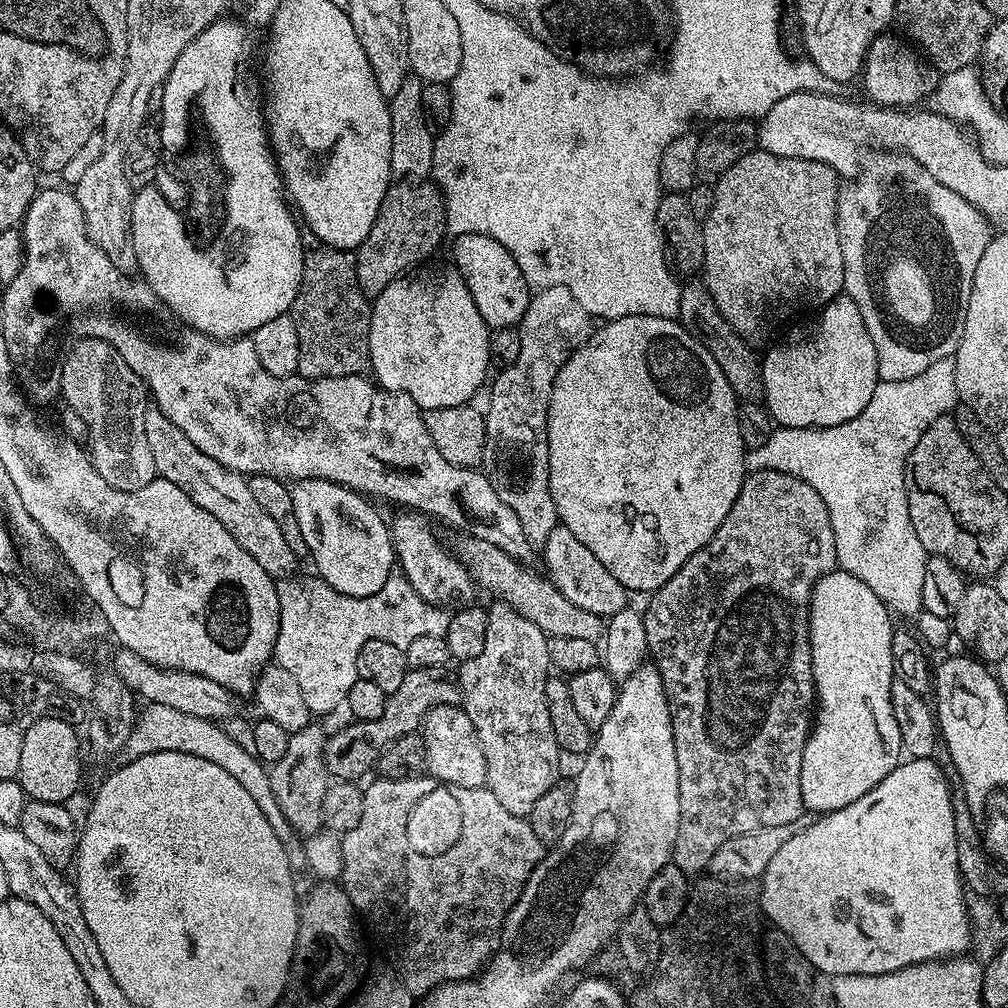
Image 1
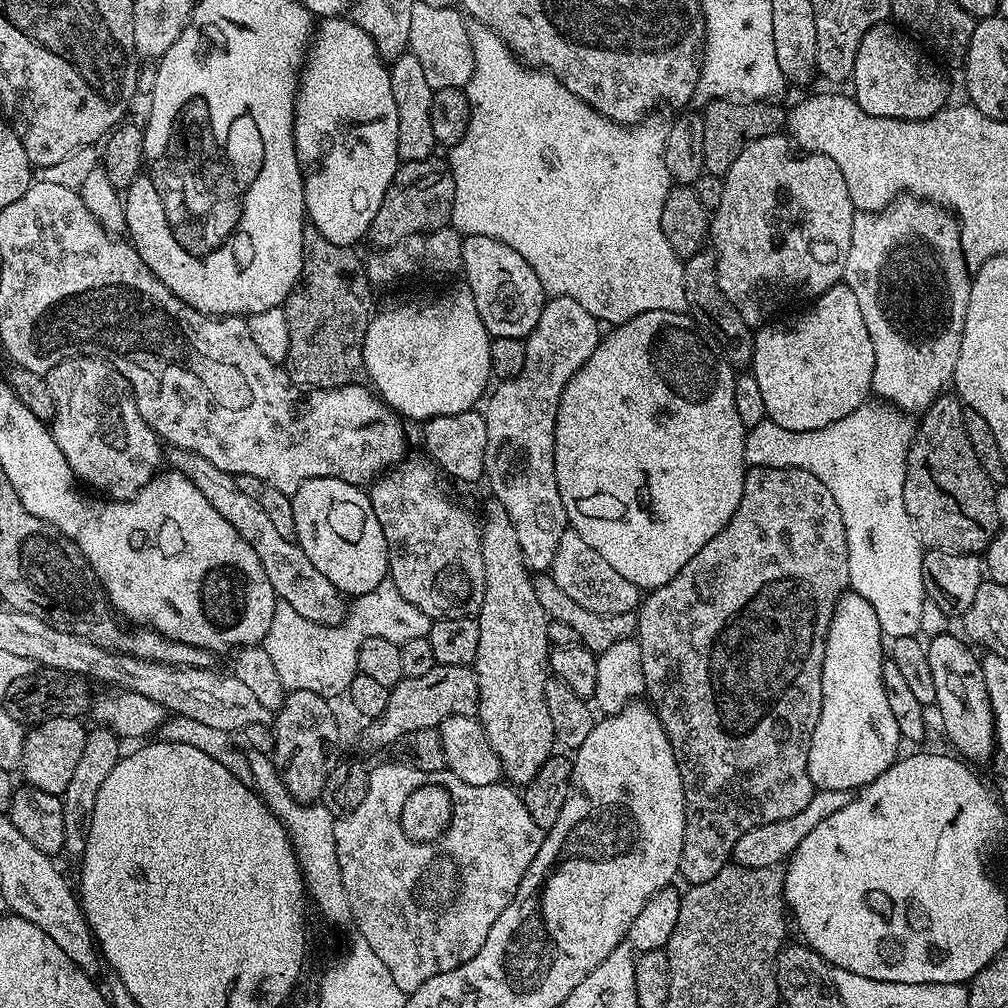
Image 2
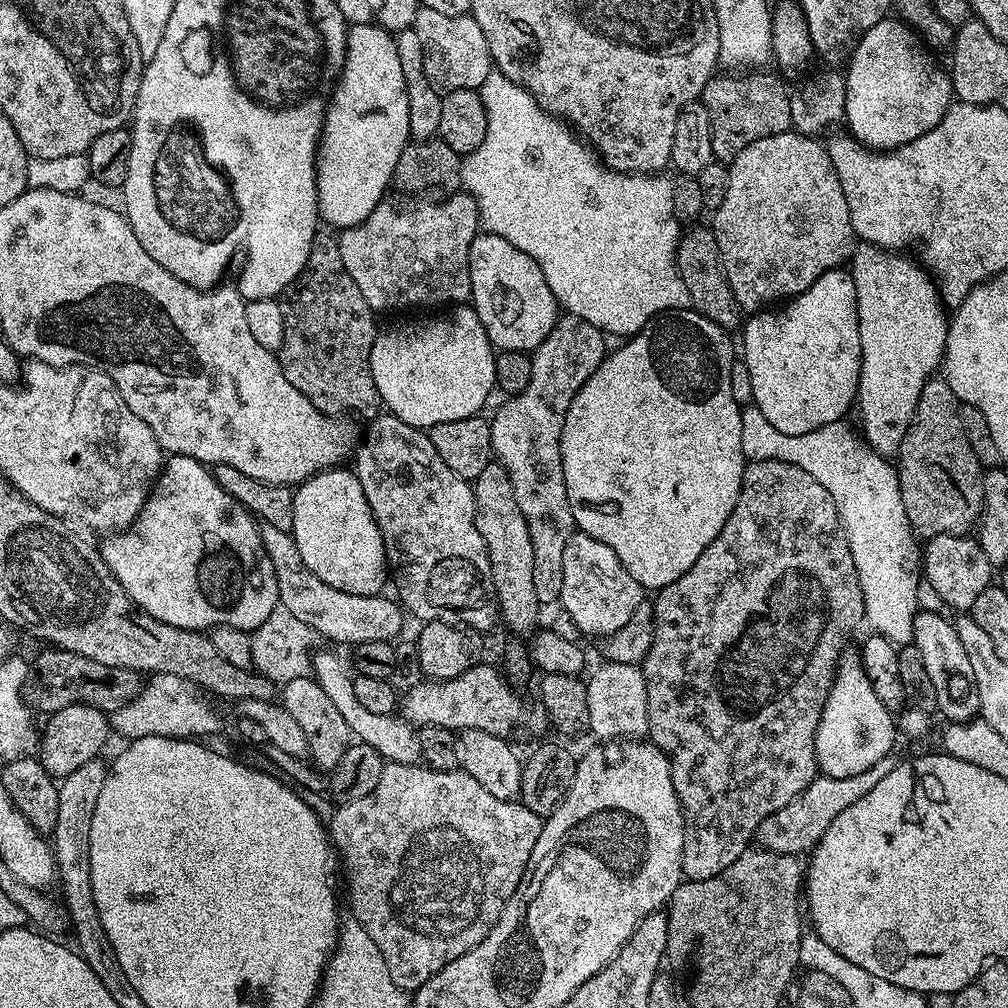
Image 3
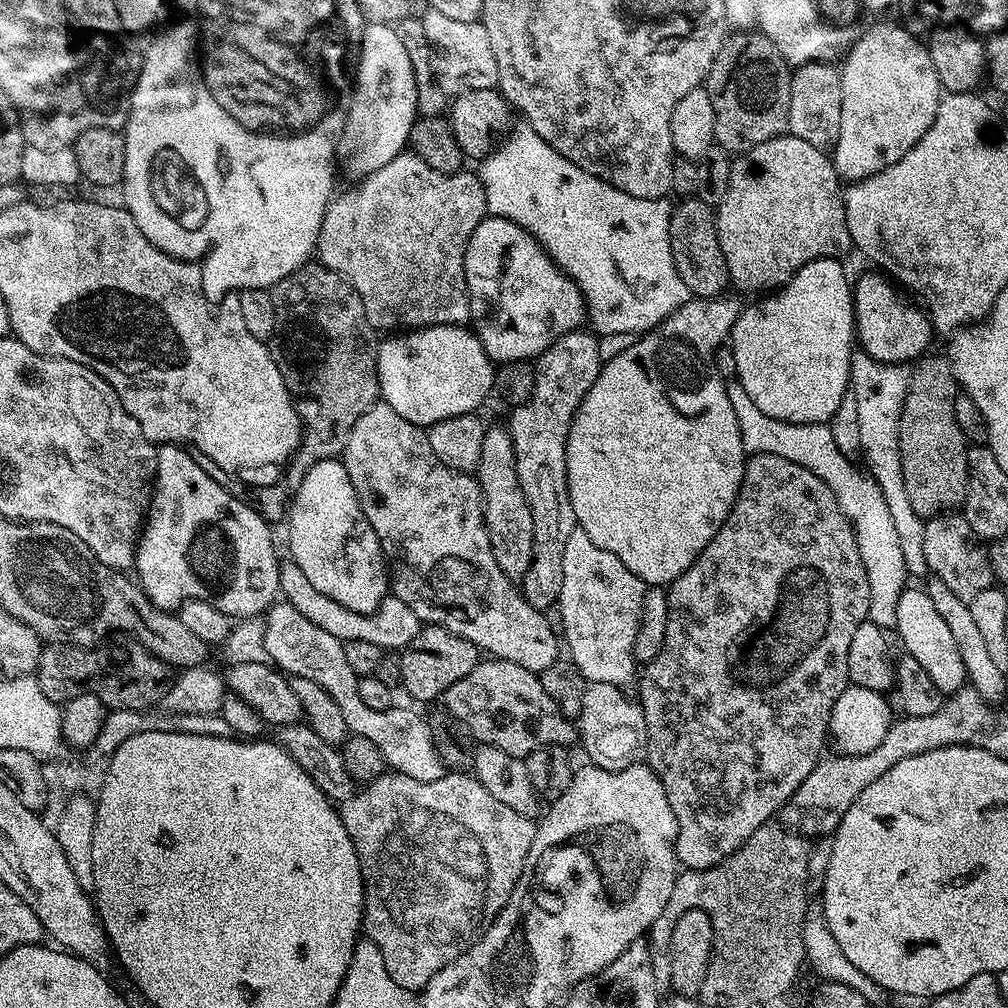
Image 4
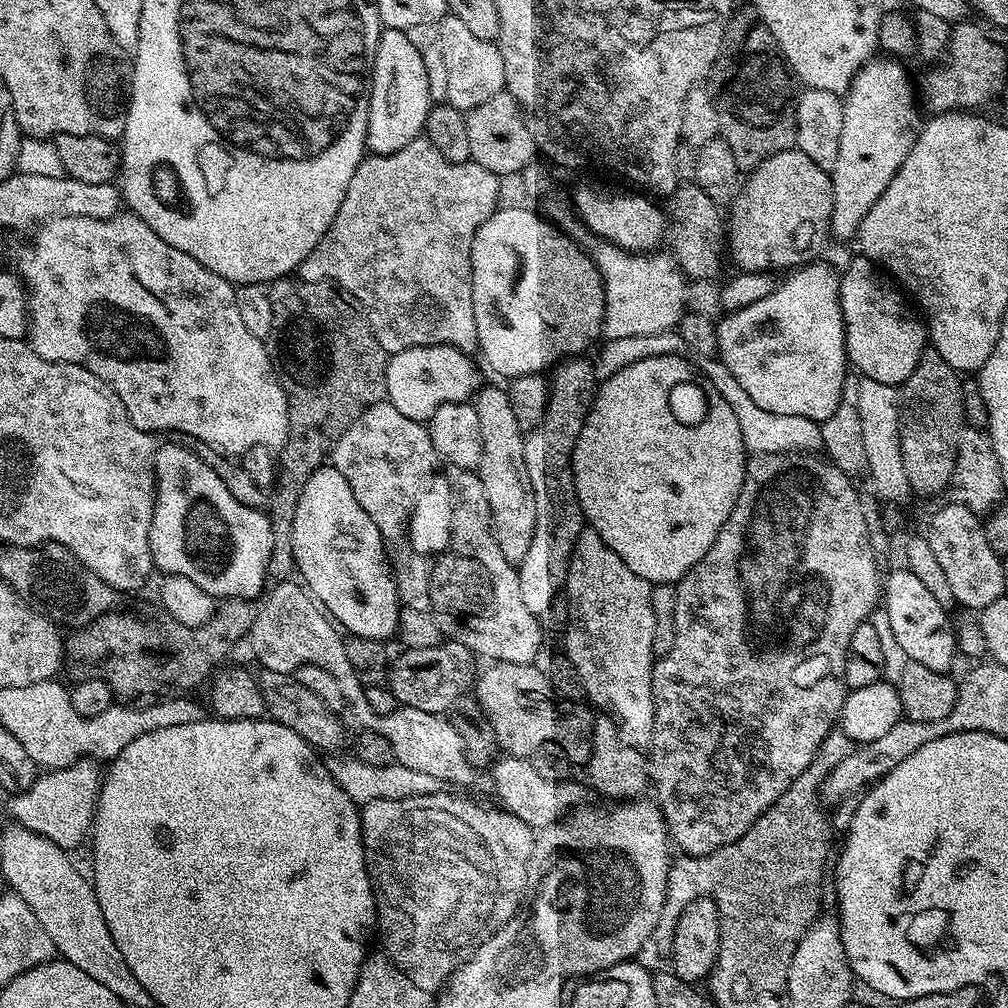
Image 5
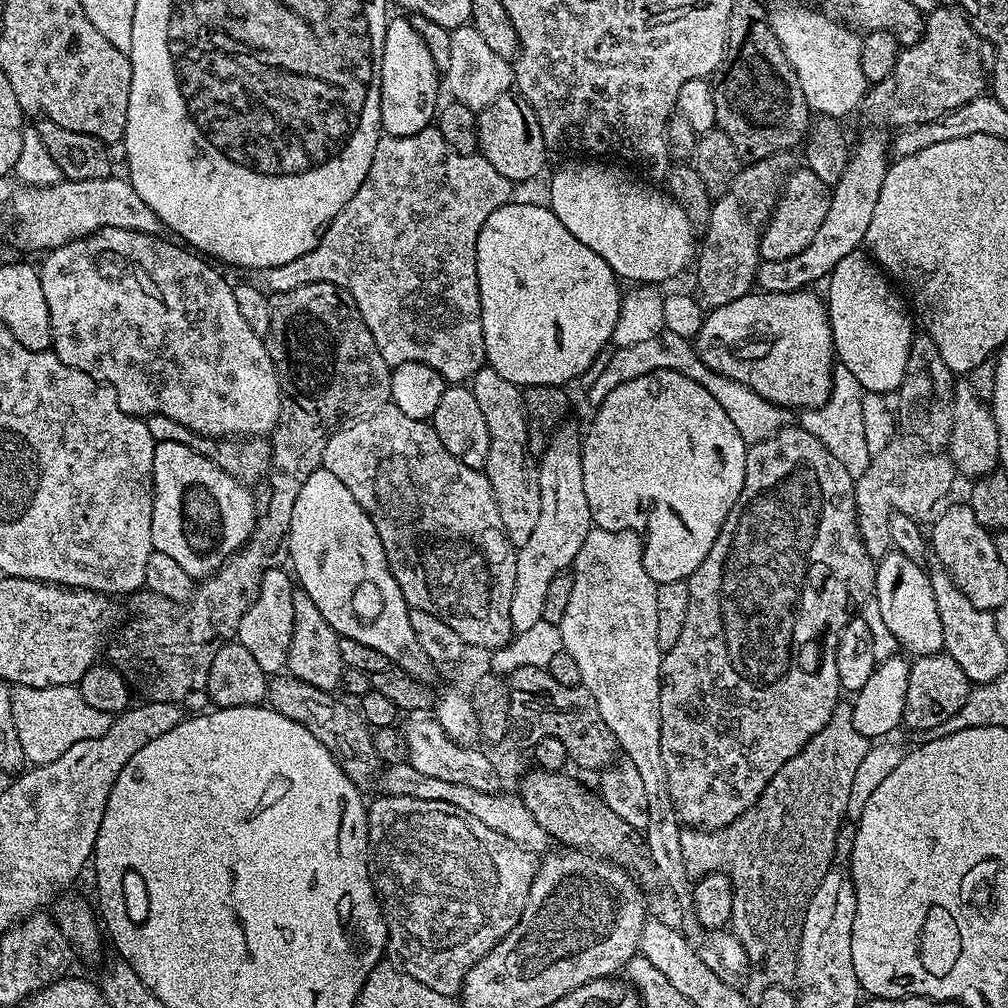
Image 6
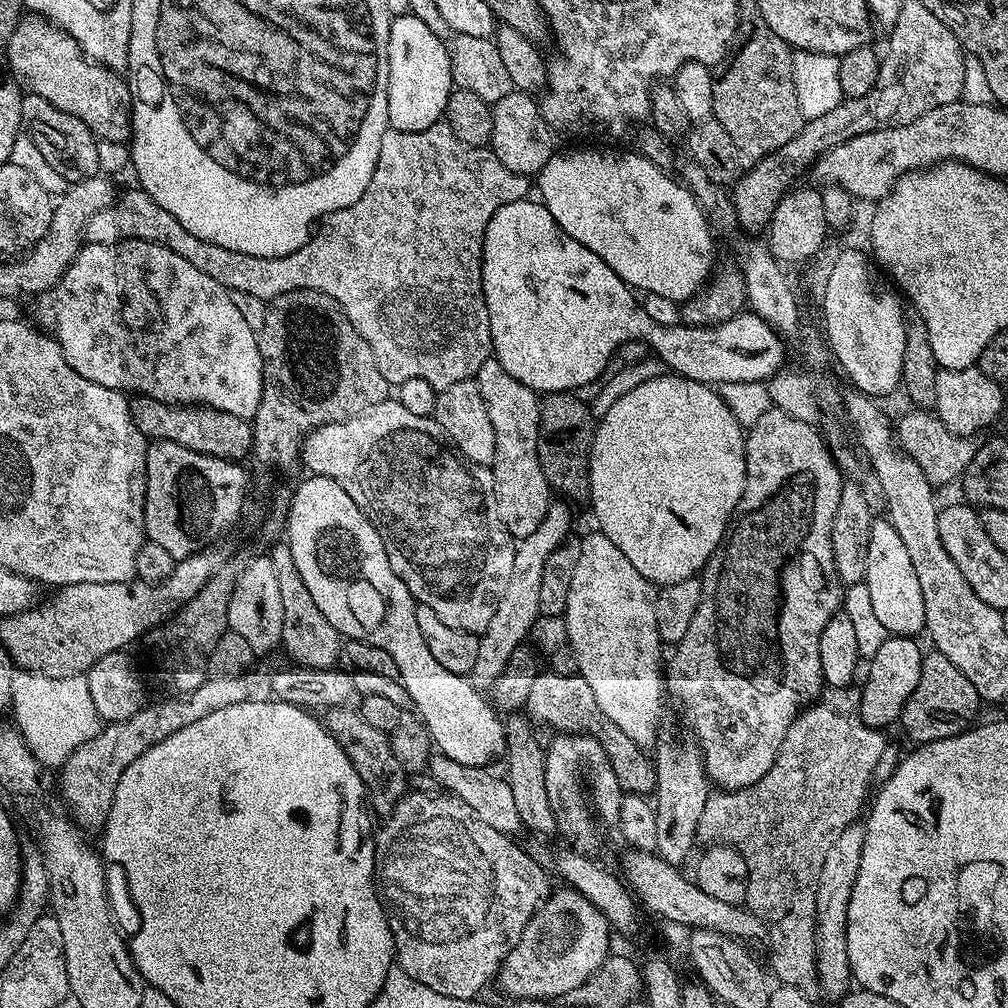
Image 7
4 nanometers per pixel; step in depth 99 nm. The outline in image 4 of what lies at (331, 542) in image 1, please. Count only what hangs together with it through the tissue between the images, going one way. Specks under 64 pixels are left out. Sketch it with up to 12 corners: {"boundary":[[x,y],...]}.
{"boundary":[[343,459],[295,485],[290,558],[358,614],[390,592]]}

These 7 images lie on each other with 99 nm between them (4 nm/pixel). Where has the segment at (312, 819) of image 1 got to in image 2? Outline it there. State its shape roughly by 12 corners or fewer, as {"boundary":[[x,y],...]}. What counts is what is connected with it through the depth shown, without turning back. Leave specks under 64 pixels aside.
{"boundary":[[294,690],[274,716],[276,769],[304,804],[338,763],[329,697]]}

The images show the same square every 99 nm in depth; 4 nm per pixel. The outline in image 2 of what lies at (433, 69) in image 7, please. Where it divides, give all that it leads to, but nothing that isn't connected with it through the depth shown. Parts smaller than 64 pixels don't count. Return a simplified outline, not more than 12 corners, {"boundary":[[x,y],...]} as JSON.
{"boundary":[[319,21],[296,97],[311,227],[369,235],[402,161],[389,65]]}

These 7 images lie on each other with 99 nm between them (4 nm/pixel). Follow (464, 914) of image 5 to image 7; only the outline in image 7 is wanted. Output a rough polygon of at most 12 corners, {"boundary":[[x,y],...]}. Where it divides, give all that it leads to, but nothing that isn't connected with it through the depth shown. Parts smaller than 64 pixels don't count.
{"boundary":[[451,794],[375,829],[395,963],[474,1000],[545,865]]}

